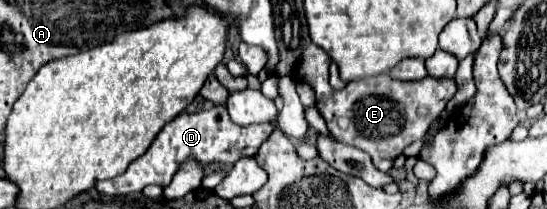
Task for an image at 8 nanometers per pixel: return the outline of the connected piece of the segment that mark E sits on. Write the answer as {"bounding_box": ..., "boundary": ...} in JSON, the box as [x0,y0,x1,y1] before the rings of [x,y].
{"bounding_box":[295,44,457,172],"boundary":[[[309,44],[303,50],[301,60],[295,66],[295,78],[309,84],[317,96],[317,110],[325,118],[331,134],[349,146],[367,152],[381,172],[393,168],[393,160],[415,140],[421,140],[429,126],[445,110],[445,104],[455,96],[457,84],[453,78],[431,78],[401,82],[387,74],[353,80],[343,90],[329,86],[329,64],[331,58],[319,46]]]}

